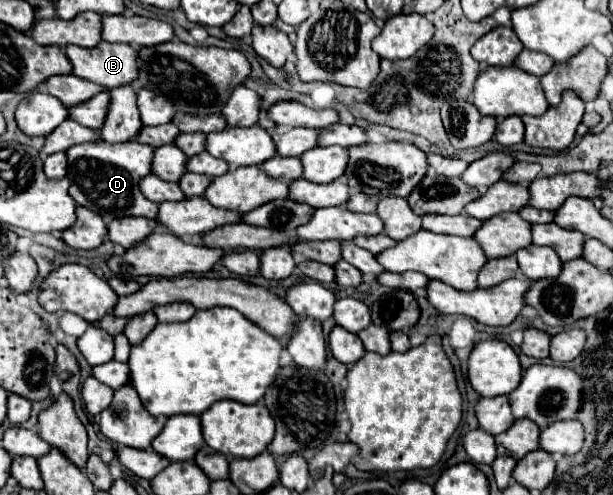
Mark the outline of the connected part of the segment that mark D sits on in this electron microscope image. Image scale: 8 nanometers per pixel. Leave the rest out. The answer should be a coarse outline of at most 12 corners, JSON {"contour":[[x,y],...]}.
{"contour":[[139,142],[67,150],[69,194],[105,222],[157,218],[139,190],[153,148]]}

